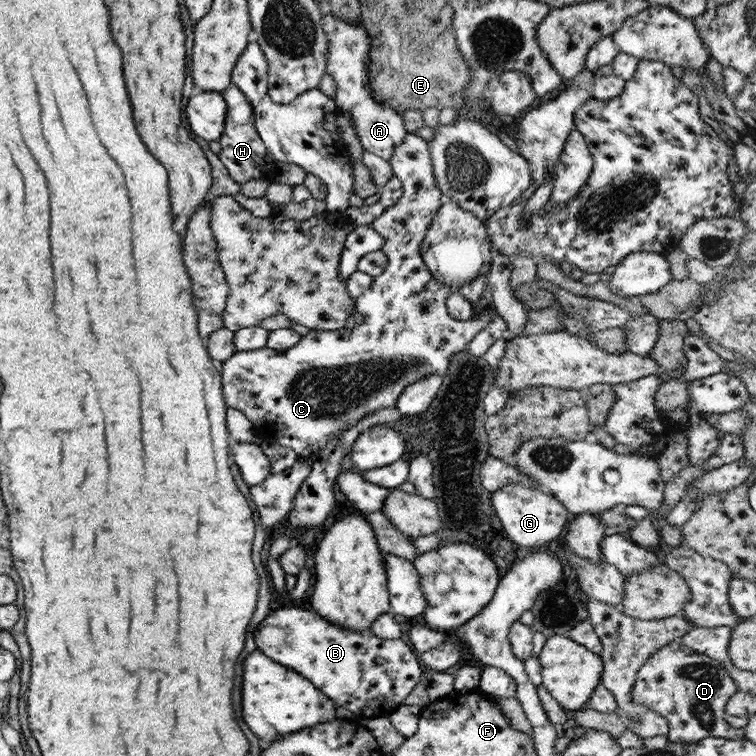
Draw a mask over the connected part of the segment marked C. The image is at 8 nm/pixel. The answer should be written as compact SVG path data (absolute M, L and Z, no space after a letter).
M407 132L387 162L391 165L393 176L400 180L402 194L395 204L376 216L370 224L373 231L384 239L379 249L385 253L387 264L379 276L373 277L369 288L354 299L353 325L338 332L309 330L300 336L295 346L283 351L267 347L236 350L231 358L218 365L225 406L243 413L255 430L265 430L265 443L291 448L297 457L305 459L305 463L314 462L319 452L334 437L339 437L343 430L355 426L359 420L363 420L363 416L373 414L379 408L395 408L395 400L407 384L431 374L442 377L449 368L449 358L466 348L468 342L493 320L496 313L493 310L492 313L484 314L483 310L479 310L465 321L451 318L445 303L451 294L449 287L441 281L435 281L423 265L419 246L442 198L431 165L429 143Z

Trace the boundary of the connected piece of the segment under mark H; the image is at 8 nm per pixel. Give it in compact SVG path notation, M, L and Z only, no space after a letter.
M233 85L225 88L221 96L225 101L225 118L223 134L218 140L221 147L219 161L222 162L230 178L239 186L247 183L248 180L257 179L263 179L266 185L274 183L280 172L279 162L268 157L265 145L255 131L252 121L253 111L246 96Z

